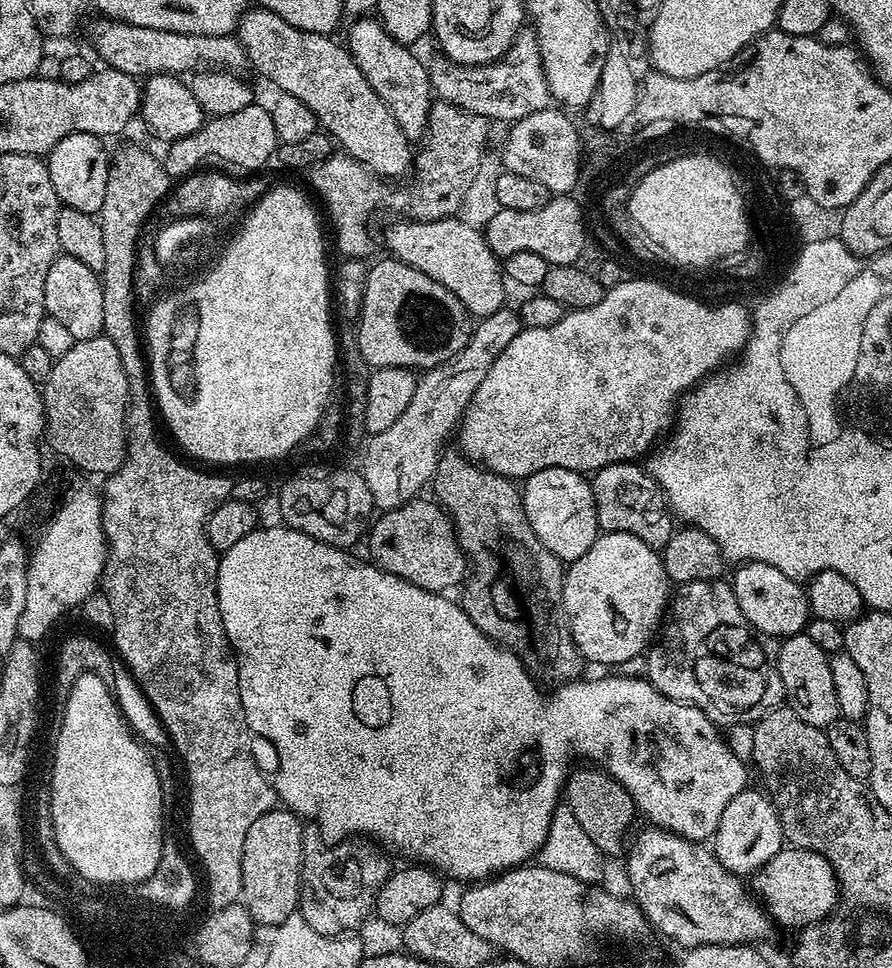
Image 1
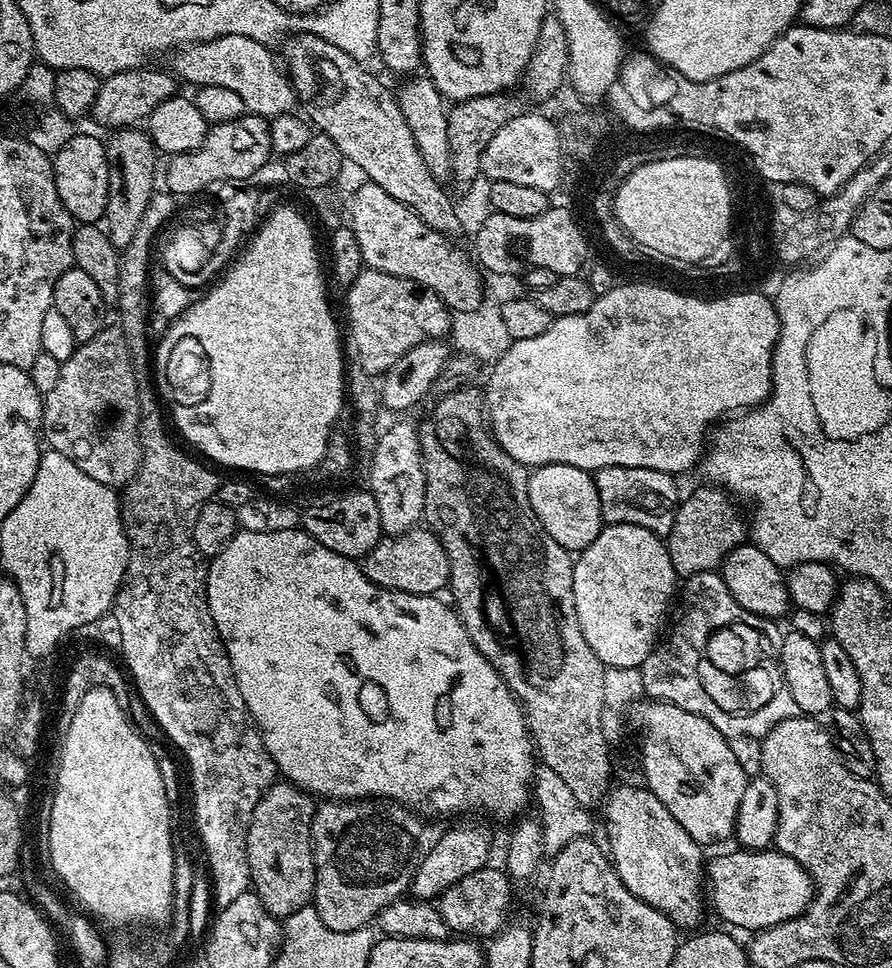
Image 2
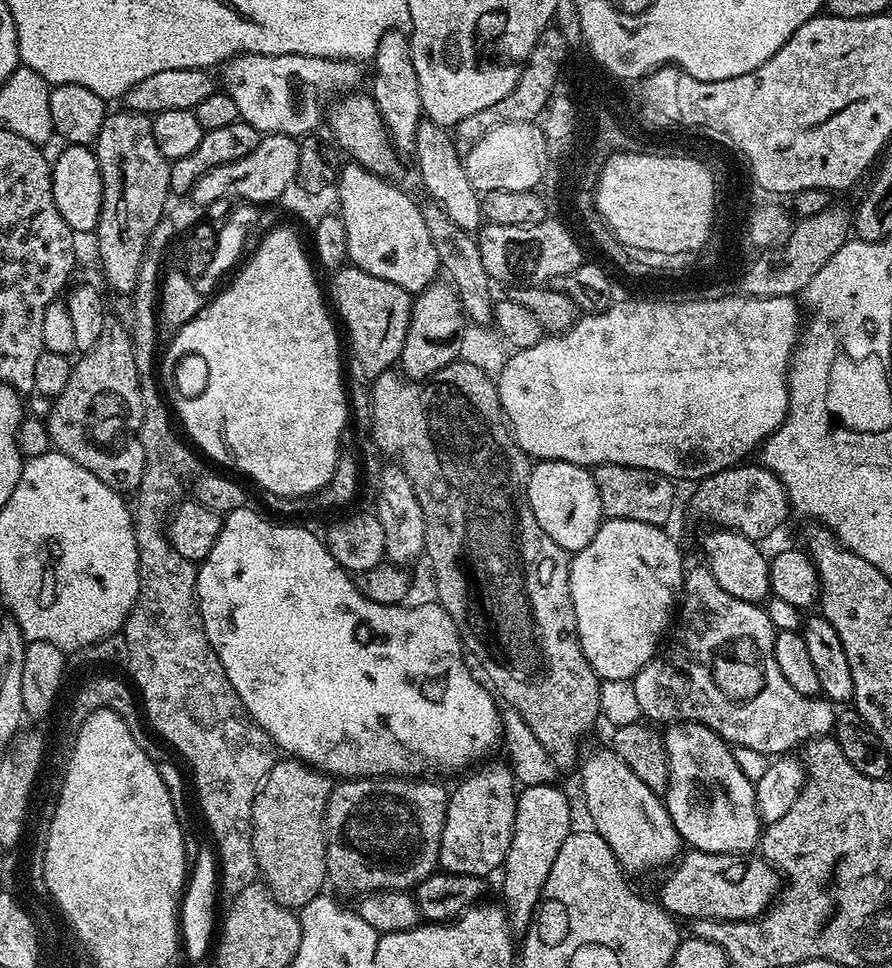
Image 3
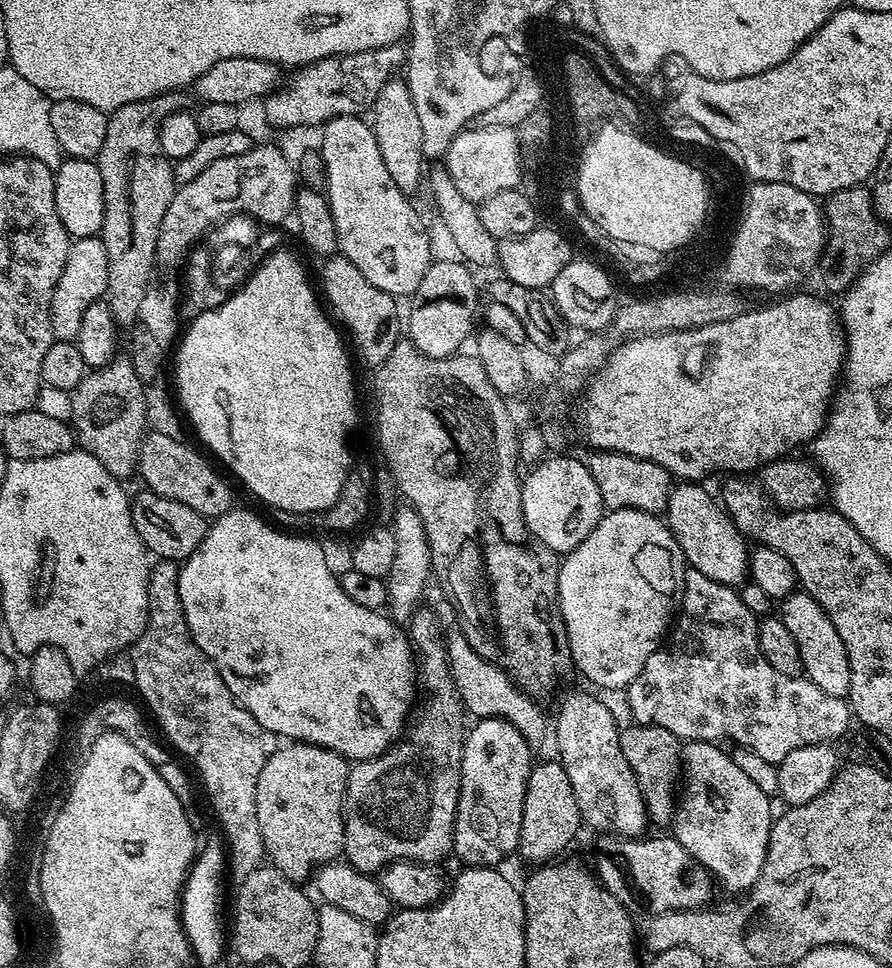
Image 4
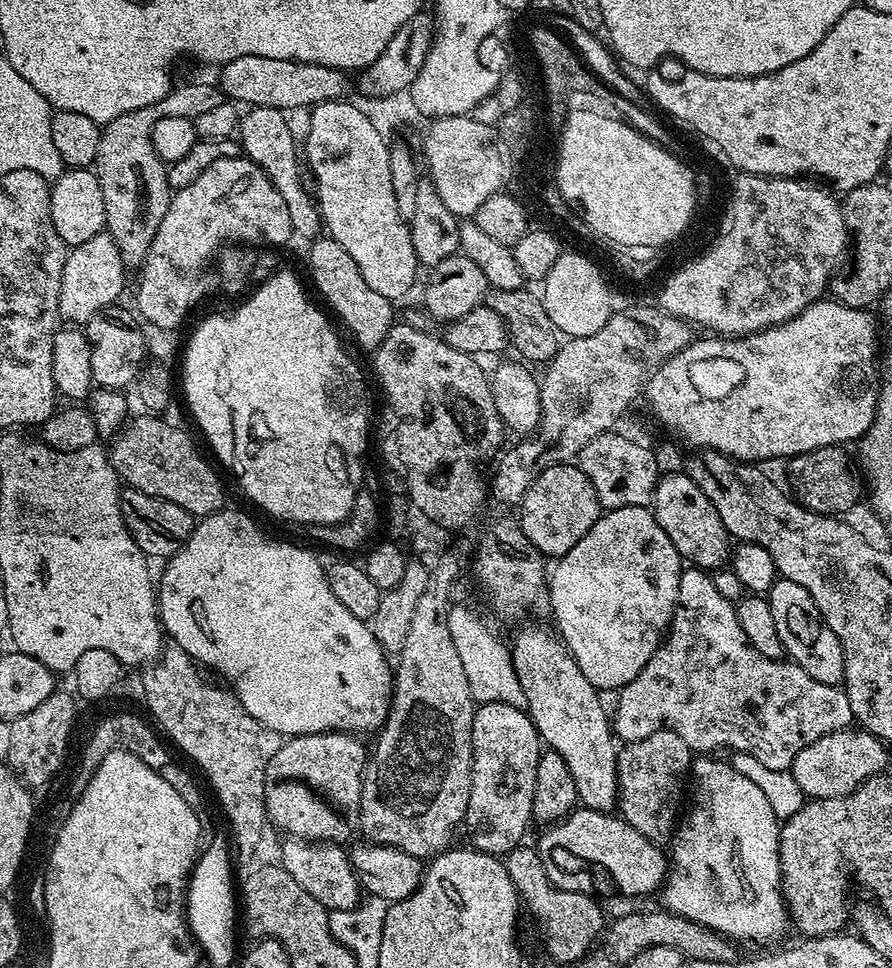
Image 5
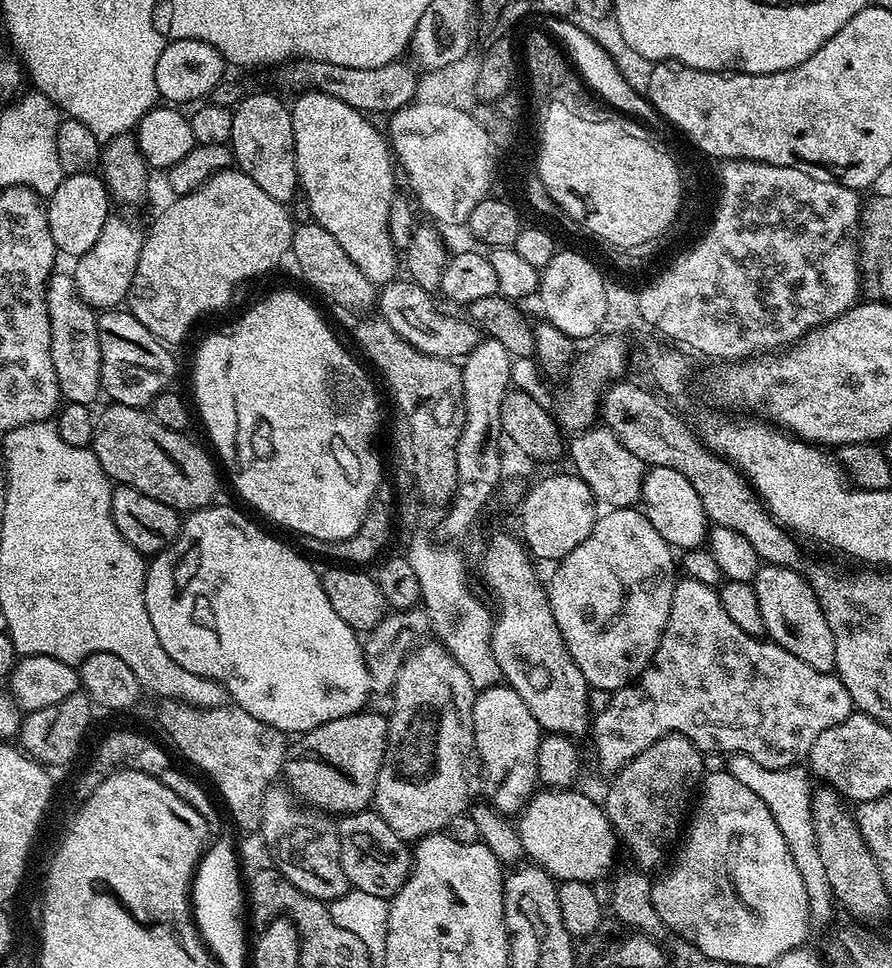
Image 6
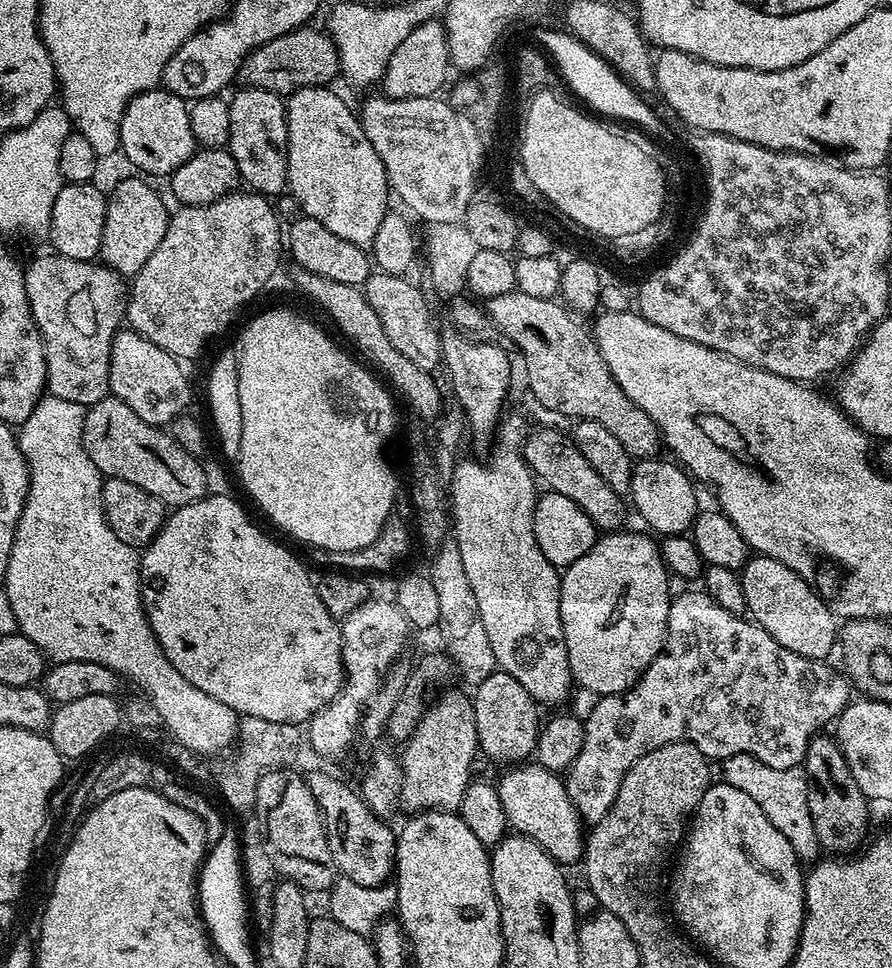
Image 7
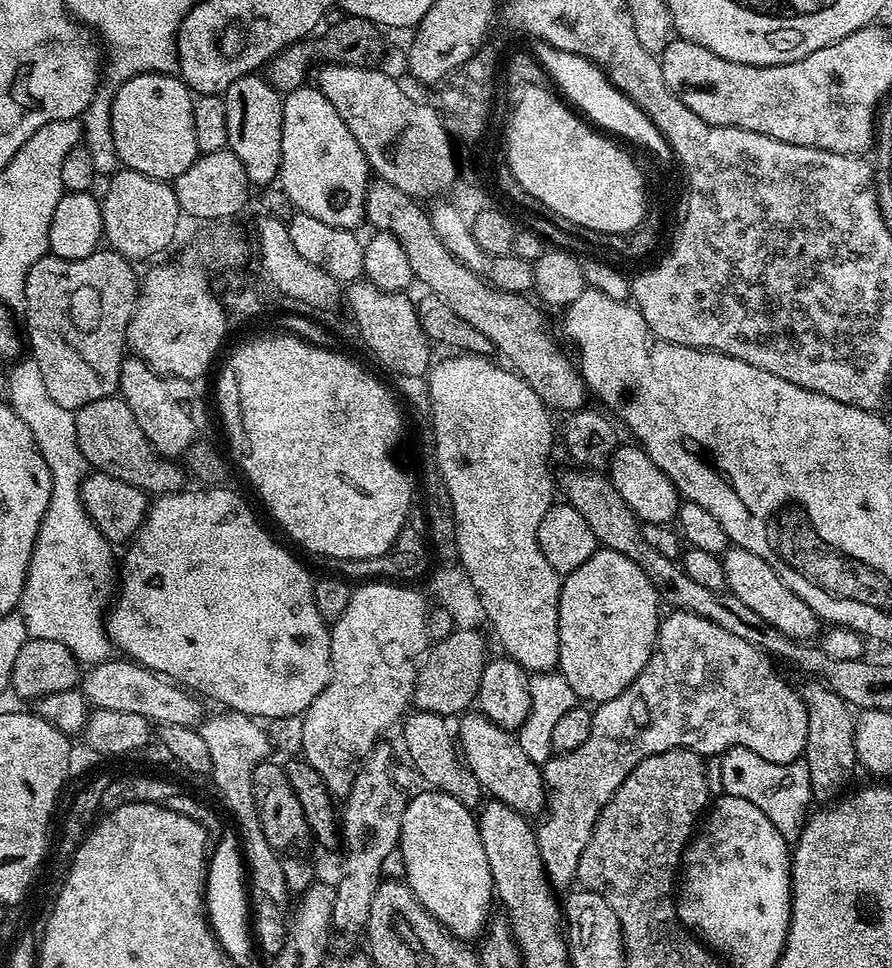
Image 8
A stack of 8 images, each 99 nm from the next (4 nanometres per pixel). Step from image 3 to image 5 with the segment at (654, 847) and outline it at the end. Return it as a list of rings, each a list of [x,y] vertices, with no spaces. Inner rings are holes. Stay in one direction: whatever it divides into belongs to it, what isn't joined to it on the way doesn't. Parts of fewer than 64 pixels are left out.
[[[532,624],[529,628],[524,628],[516,636],[516,641],[511,641],[510,651],[512,661],[514,662],[514,670],[518,674],[518,682],[522,682],[522,690],[526,694],[526,711],[528,717],[534,722],[536,733],[540,735],[541,741],[551,751],[562,754],[562,758],[566,758],[566,766],[570,766],[570,775],[574,777],[574,790],[576,791],[576,799],[581,805],[590,810],[598,810],[599,812],[612,812],[617,807],[618,797],[620,795],[620,787],[616,781],[616,754],[618,751],[617,741],[614,739],[612,731],[612,721],[606,714],[606,710],[602,710],[602,705],[598,703],[598,689],[592,685],[590,678],[586,678],[586,674],[582,674],[582,670],[578,670],[578,662],[574,662],[574,658],[568,652],[568,647],[564,645],[564,641],[560,639],[555,631],[547,632],[544,628]]]

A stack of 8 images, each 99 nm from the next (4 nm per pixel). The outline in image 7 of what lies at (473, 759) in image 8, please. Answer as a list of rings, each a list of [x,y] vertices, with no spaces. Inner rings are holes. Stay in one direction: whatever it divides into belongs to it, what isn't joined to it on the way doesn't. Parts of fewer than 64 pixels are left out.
[[[520,762],[498,780],[498,798],[502,798],[502,810],[506,810],[509,829],[513,833],[530,838],[550,854],[556,863],[569,866],[582,856],[582,821],[563,779],[557,773],[546,770],[535,762]]]

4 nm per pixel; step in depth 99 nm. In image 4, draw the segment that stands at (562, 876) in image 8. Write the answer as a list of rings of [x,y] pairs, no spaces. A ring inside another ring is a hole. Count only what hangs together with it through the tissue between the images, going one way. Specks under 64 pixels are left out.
[[[693,568],[685,571],[678,615],[666,639],[650,658],[646,658],[642,674],[634,678],[626,691],[632,719],[637,724],[662,726],[662,730],[670,730],[681,742],[733,740],[733,745],[748,748],[758,754],[758,758],[766,758],[766,762],[777,766],[786,754],[802,746],[836,742],[848,728],[848,716],[850,720],[850,704],[845,697],[818,690],[818,686],[803,675],[778,674],[778,670],[766,662],[758,646],[758,618],[746,610],[739,591],[714,582]]]

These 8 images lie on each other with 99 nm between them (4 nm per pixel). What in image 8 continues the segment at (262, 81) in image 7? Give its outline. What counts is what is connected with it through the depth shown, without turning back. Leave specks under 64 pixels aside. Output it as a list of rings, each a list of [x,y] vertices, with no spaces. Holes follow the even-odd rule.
[[[345,15],[340,19],[344,20],[338,21],[333,26],[332,32],[326,33],[325,36],[317,35],[315,38],[297,40],[268,61],[266,79],[269,84],[276,87],[277,92],[287,94],[296,88],[305,87],[307,80],[304,79],[307,78],[308,71],[310,71],[309,76],[313,71],[312,63],[315,60],[320,60],[319,62],[324,64],[357,64],[360,68],[376,66],[383,61],[386,47],[384,48],[384,40],[380,37],[382,32],[377,25],[357,16]]]

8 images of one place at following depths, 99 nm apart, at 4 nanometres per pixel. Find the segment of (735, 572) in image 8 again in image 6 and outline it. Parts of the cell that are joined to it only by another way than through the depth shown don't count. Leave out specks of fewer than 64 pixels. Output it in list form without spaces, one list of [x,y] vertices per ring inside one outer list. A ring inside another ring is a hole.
[[[764,564],[758,570],[754,581],[754,587],[758,594],[758,606],[762,609],[762,622],[764,631],[770,637],[772,643],[781,644],[794,658],[802,658],[806,666],[810,666],[816,672],[832,672],[836,667],[834,662],[834,634],[830,626],[826,626],[826,614],[822,614],[822,606],[814,594],[814,590],[808,585],[803,575],[799,576],[796,568],[783,568],[777,564]]]

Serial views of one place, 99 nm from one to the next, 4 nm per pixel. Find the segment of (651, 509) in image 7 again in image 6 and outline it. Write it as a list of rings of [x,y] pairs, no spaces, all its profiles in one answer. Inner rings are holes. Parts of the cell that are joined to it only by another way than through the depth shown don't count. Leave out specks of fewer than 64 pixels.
[[[648,468],[642,482],[642,511],[649,522],[662,534],[667,544],[673,549],[687,550],[699,548],[707,541],[710,531],[708,515],[702,510],[702,498],[678,470],[669,468]]]

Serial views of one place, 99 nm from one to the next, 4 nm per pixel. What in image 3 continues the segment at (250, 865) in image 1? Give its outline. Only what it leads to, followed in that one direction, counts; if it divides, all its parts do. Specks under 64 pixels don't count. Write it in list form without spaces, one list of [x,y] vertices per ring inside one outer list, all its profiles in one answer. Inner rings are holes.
[[[295,758],[277,759],[276,765],[260,786],[260,792],[254,798],[252,807],[252,841],[254,842],[254,858],[260,867],[263,883],[274,894],[284,908],[299,910],[310,902],[310,898],[321,895],[325,891],[328,878],[328,837],[324,827],[324,815],[328,799],[334,787],[333,777],[319,768]]]

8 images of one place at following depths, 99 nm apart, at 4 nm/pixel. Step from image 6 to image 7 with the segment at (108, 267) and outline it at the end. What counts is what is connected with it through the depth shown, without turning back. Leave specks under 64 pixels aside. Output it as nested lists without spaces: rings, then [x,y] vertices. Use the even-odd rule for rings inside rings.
[[[131,175],[118,181],[112,192],[110,188],[107,193],[106,226],[102,230],[99,255],[103,263],[125,278],[136,276],[138,270],[146,266],[146,258],[158,250],[158,242],[162,242],[162,237],[166,235],[170,215],[170,208],[164,205],[163,198],[147,184],[149,181],[139,175]]]

